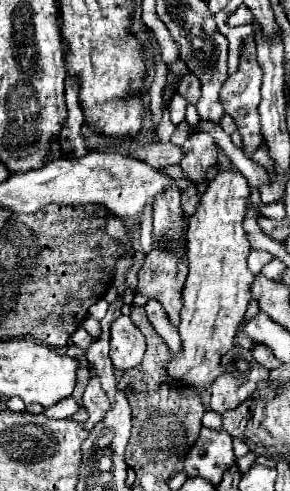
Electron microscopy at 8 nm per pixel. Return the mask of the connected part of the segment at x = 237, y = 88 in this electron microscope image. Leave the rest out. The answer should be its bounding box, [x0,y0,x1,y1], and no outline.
[221,36,265,156]

